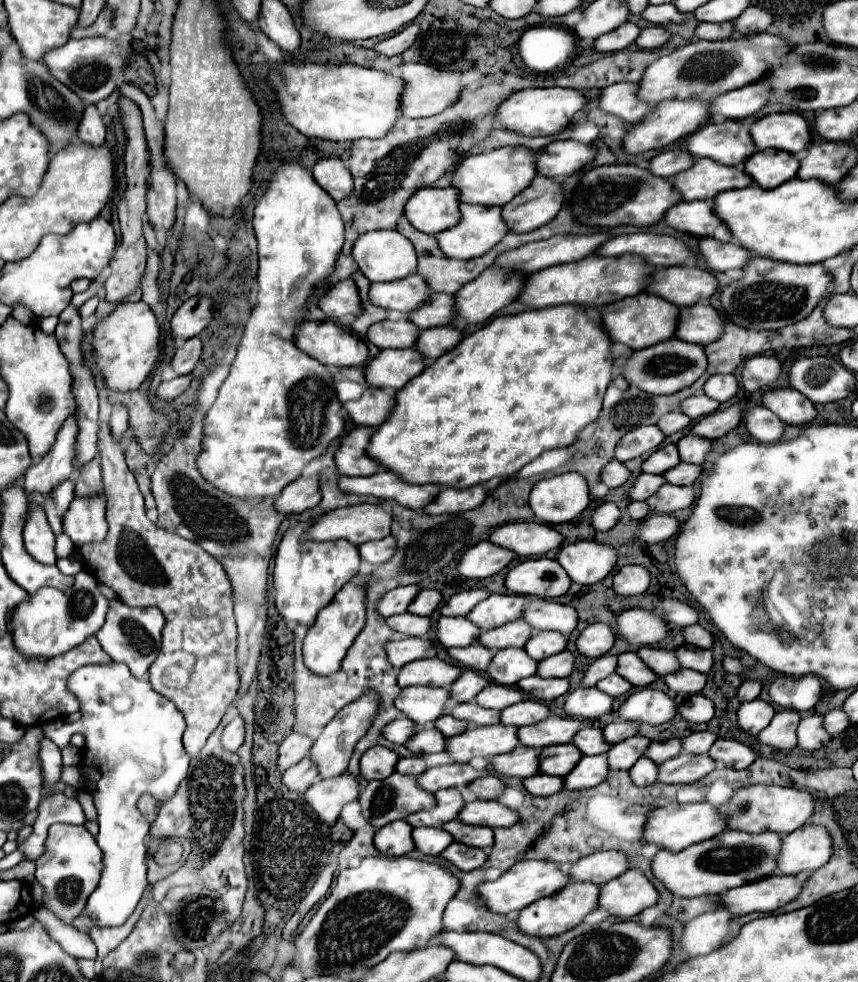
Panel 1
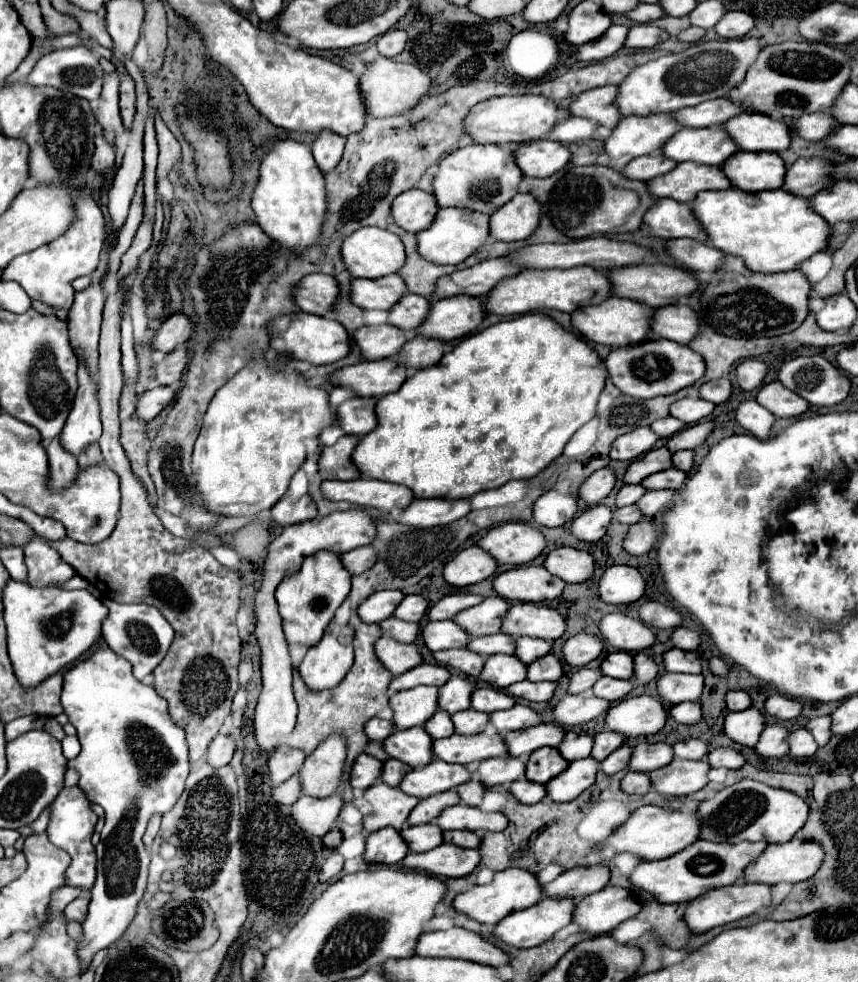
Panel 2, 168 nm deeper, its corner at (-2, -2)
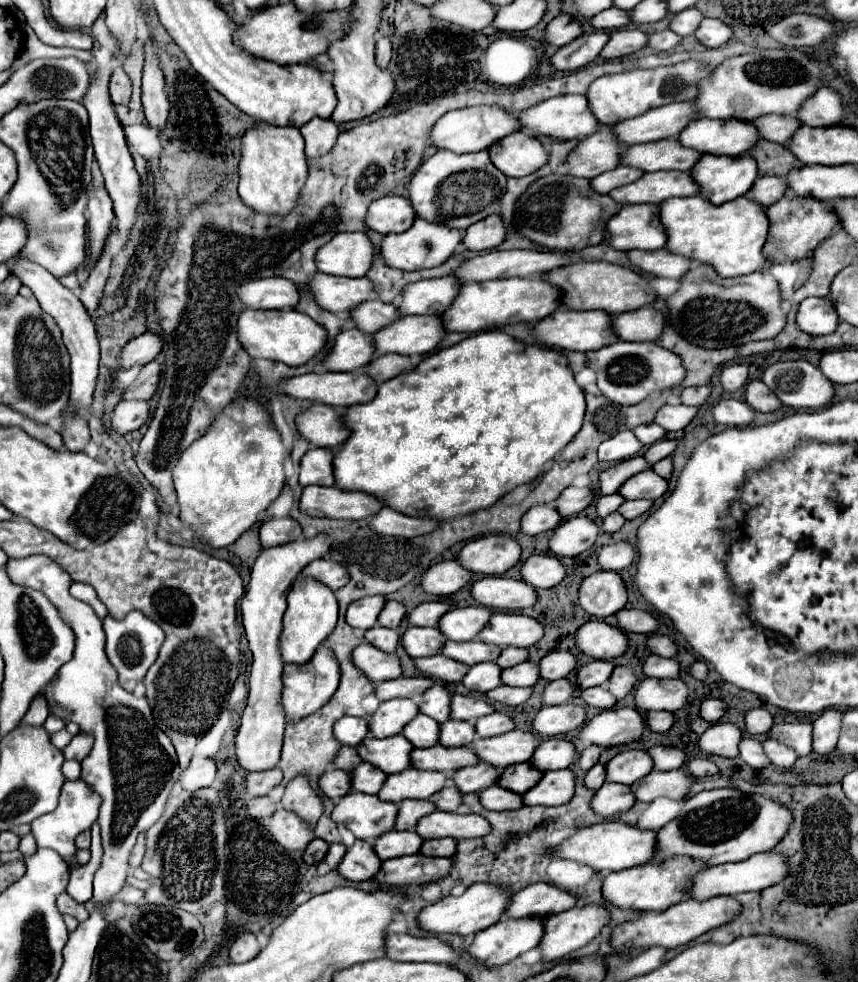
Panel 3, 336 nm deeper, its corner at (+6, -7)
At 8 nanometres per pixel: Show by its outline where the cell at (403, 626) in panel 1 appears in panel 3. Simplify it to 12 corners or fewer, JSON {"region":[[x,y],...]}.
{"region":[[373,626],[365,640],[387,654],[399,644],[397,630]]}

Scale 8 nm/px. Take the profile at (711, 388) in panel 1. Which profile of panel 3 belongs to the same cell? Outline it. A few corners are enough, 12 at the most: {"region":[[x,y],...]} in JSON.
{"region":[[711,386],[685,388],[681,402],[703,406],[711,396]]}

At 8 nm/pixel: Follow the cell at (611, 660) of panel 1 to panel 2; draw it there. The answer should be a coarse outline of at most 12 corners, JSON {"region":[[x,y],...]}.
{"region":[[581,667],[569,677],[567,693],[585,693],[601,671]]}

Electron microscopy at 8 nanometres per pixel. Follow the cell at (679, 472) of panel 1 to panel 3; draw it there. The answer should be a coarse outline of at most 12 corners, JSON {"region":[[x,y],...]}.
{"region":[[653,470],[627,480],[619,494],[657,500],[667,492],[667,480]]}

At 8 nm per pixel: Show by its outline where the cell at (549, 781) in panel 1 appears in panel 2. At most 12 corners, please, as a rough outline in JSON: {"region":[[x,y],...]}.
{"region":[[527,779],[509,785],[509,793],[523,803],[533,805],[547,793],[539,783]]}

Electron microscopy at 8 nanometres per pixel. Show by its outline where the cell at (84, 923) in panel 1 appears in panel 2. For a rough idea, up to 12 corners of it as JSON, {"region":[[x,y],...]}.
{"region":[[77,897],[65,907],[69,921],[83,923],[89,897]]}

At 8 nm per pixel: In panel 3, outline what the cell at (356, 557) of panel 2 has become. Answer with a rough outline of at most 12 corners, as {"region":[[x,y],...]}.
{"region":[[313,560],[301,576],[339,590],[349,572],[333,560]]}

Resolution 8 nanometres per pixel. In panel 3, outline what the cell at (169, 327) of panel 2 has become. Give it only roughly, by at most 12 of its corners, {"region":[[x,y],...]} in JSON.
{"region":[[145,332],[121,352],[119,368],[143,366],[163,350],[159,334]]}

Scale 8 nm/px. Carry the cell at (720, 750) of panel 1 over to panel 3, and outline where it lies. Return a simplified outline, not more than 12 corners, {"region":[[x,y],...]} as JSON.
{"region":[[709,758],[689,762],[693,776],[719,774],[719,768]]}

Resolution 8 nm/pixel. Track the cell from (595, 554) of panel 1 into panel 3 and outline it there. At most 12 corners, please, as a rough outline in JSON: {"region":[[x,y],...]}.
{"region":[[535,554],[521,576],[535,588],[553,588],[565,566],[551,554]]}

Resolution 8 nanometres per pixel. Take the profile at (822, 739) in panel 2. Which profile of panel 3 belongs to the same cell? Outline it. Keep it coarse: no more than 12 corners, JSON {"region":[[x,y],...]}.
{"region":[[807,722],[775,724],[769,736],[811,754],[813,726]]}

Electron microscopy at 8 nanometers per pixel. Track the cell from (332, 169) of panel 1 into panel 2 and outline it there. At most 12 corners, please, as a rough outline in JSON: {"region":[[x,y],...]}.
{"region":[[319,131],[313,157],[331,171],[345,147],[345,137]]}

